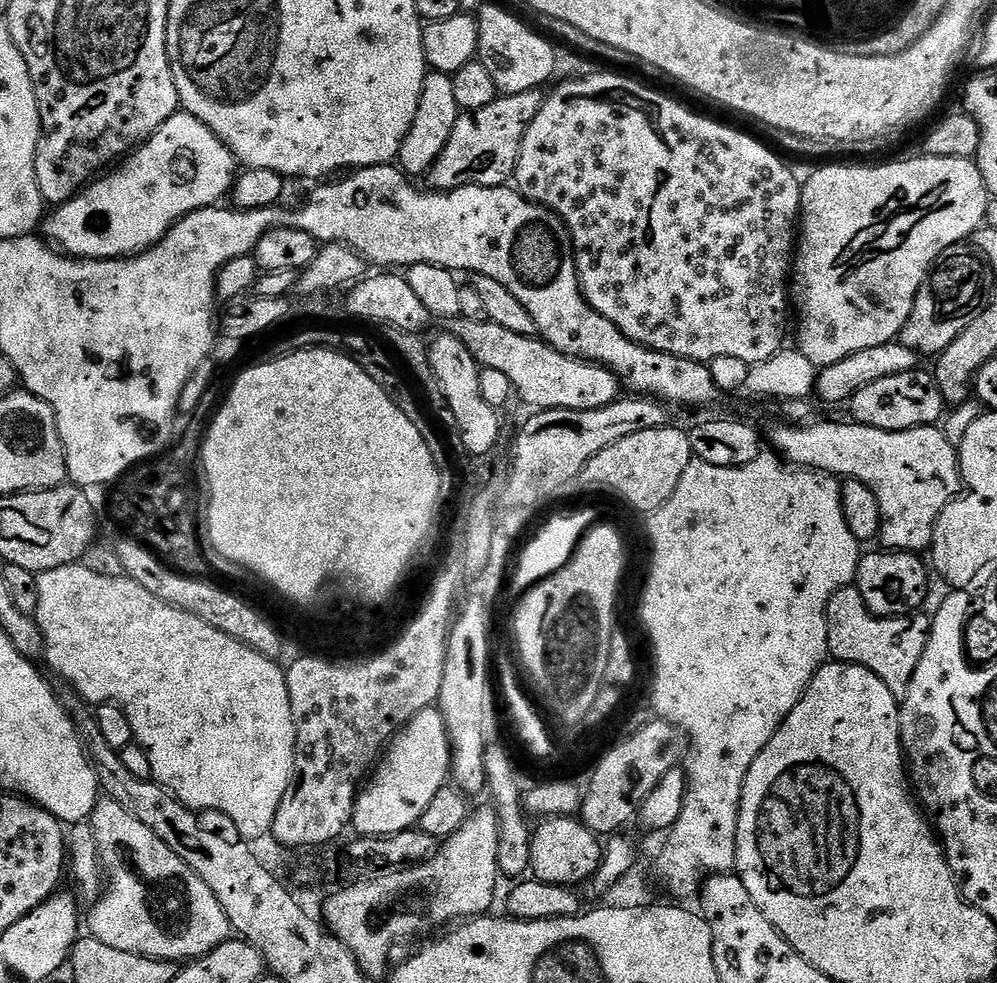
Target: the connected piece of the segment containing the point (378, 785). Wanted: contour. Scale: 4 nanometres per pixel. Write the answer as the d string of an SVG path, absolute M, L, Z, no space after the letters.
M433 706L422 710L392 737L378 767L371 773L370 779L363 785L360 795L356 797L351 827L357 828L360 831L357 833L361 837L393 836L408 828L417 827L422 814L426 814L430 802L434 802L434 794L438 794L438 790L442 790L449 783L451 766L452 742L448 723L444 721L439 707Z

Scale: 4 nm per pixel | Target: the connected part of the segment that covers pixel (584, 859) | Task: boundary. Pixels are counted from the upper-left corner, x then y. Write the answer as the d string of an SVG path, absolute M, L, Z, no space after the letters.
M554 816L541 819L540 825L535 825L532 833L532 866L531 875L542 882L563 884L565 886L580 886L580 883L591 881L600 868L602 859L602 840L599 835L584 825L584 821L572 816Z

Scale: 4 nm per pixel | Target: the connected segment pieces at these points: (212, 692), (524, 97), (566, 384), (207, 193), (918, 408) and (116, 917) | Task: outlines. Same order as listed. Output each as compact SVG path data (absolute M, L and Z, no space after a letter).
M77 562L67 564L58 570L50 570L42 572L38 575L38 610L35 617L36 625L40 627L40 633L44 635L44 651L43 659L48 659L48 664L73 688L75 695L79 697L85 705L99 706L101 704L117 704L124 711L126 718L130 718L130 726L132 727L132 735L135 743L142 746L142 750L146 750L146 758L150 758L150 770L152 771L152 779L160 784L163 788L168 789L173 796L180 799L187 808L195 810L197 813L204 812L221 812L230 823L236 827L235 835L241 841L253 842L252 840L260 840L263 836L267 837L274 826L274 814L278 814L278 806L282 806L282 798L286 794L286 790L290 786L292 777L296 771L296 723L294 722L294 714L290 706L290 694L288 693L288 677L283 667L274 660L268 660L262 654L258 654L253 648L247 648L242 642L238 642L234 638L230 638L226 634L222 634L222 630L214 630L214 626L206 626L206 622L202 622L202 618L194 618L194 614L186 614L182 610L178 610L174 606L170 606L166 602L162 602L158 598L154 598L154 594L150 594L150 590L146 590L142 586L138 586L138 582L118 576L103 576L102 574L94 574L94 570L85 568L83 563Z
M535 88L526 94L501 95L482 110L461 114L454 134L450 134L450 142L446 142L446 150L442 150L438 162L434 162L428 172L427 183L441 192L462 186L498 188L507 185L516 175L522 138L543 106L544 97L545 93Z
M461 315L450 321L450 331L454 338L463 342L466 350L470 350L470 354L474 354L481 369L489 368L506 374L515 395L519 399L521 396L532 410L598 410L610 406L621 395L620 379L609 368L554 350L535 335L523 336L493 324L489 319L475 320Z
M181 110L162 122L148 142L140 145L123 163L93 180L72 200L53 207L43 221L42 232L59 251L78 260L119 260L122 256L135 256L156 245L186 214L219 205L223 201L220 199L223 196L225 199L236 187L237 175L236 155L206 125L198 122L198 118Z
M924 371L890 374L890 378L882 378L878 382L873 382L871 386L858 390L858 394L854 394L850 402L851 419L857 424L891 432L939 425L941 423L939 420L946 411L942 390L935 375L931 371Z
M101 797L89 816L100 861L107 884L90 914L89 933L114 950L142 954L159 960L186 962L204 956L231 937L232 931L221 903L210 886L198 877L164 842L154 830L149 830L138 818L113 799Z

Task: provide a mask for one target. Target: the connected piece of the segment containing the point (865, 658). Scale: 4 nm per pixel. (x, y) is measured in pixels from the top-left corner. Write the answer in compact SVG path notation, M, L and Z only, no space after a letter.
M854 586L840 588L828 603L829 657L842 664L857 664L878 674L878 678L890 686L890 694L894 694L897 702L902 702L910 690L914 670L918 670L918 661L922 658L922 650L926 650L931 633L931 619L924 614L875 616Z

